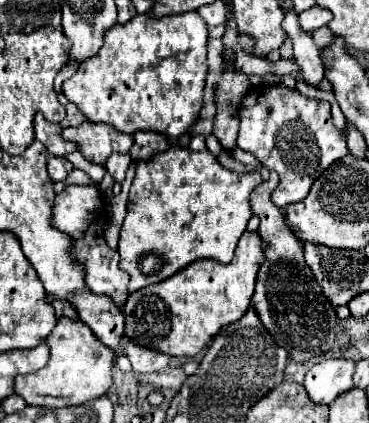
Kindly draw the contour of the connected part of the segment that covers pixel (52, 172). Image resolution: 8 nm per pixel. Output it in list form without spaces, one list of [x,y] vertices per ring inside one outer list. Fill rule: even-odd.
[[[48,157],[48,163],[46,163],[46,169],[48,169],[48,175],[52,181],[64,181],[70,171],[74,169],[72,163],[68,159],[60,159],[60,157]]]

